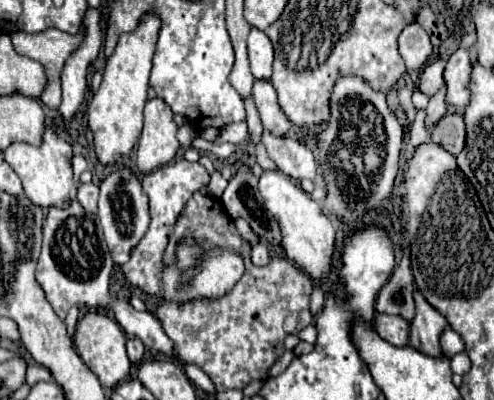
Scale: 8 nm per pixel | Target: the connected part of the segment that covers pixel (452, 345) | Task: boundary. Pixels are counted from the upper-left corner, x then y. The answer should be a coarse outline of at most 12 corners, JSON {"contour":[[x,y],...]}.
{"contour":[[446,329],[440,347],[446,357],[464,351],[464,341],[456,331]]}

